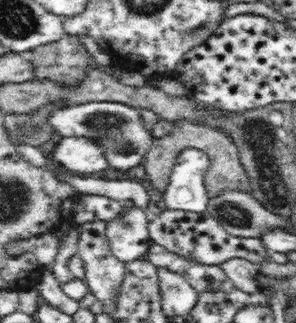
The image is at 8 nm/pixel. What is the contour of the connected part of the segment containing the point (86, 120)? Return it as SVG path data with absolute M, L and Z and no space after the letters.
M89 102L76 104L70 110L56 112L52 116L56 131L64 137L97 138L103 146L113 170L130 169L140 164L152 146L153 139L142 125L139 110L120 104L119 102Z

